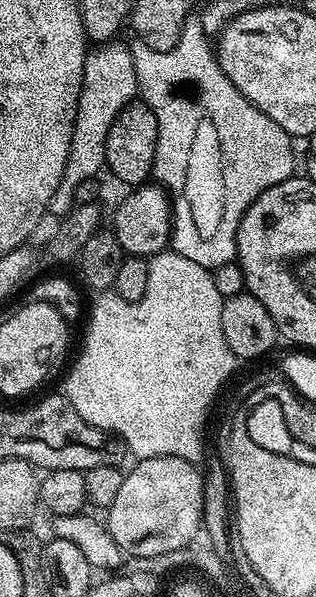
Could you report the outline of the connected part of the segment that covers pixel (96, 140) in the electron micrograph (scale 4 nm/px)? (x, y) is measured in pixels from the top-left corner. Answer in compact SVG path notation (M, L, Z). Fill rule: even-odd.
M121 43L98 44L86 51L79 106L71 134L71 150L67 150L67 166L63 166L63 178L52 194L52 208L56 212L65 212L74 202L73 195L79 182L94 179L98 175L96 172L105 168L107 134L111 134L111 126L117 121L117 115L134 103L138 95L133 49L128 43Z

